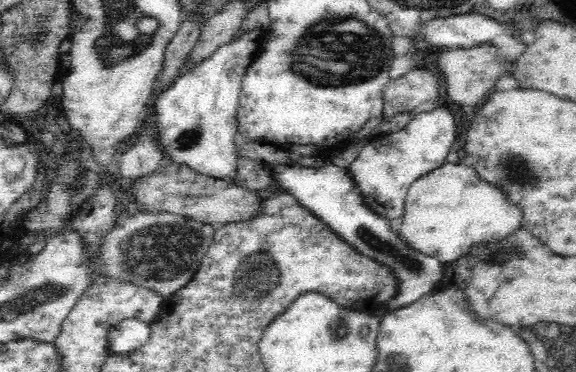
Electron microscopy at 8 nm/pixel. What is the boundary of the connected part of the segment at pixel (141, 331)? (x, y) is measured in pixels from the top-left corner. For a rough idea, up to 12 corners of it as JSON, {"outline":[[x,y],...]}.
{"outline":[[124,319],[109,329],[109,352],[143,347],[151,324]]}

